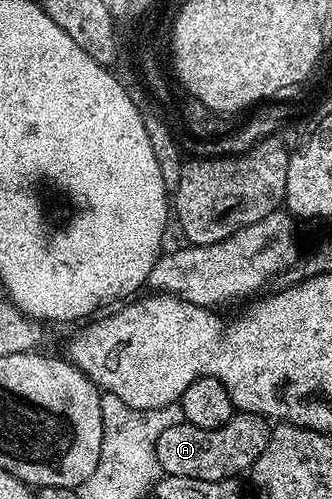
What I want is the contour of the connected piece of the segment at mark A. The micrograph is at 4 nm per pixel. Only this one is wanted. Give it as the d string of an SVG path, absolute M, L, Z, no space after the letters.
M245 411L235 412L224 427L201 429L185 423L176 427L168 427L164 435L156 443L156 455L166 475L184 475L188 479L204 479L205 481L228 481L237 478L237 473L253 470L256 459L268 447L268 439L272 425L259 413Z

